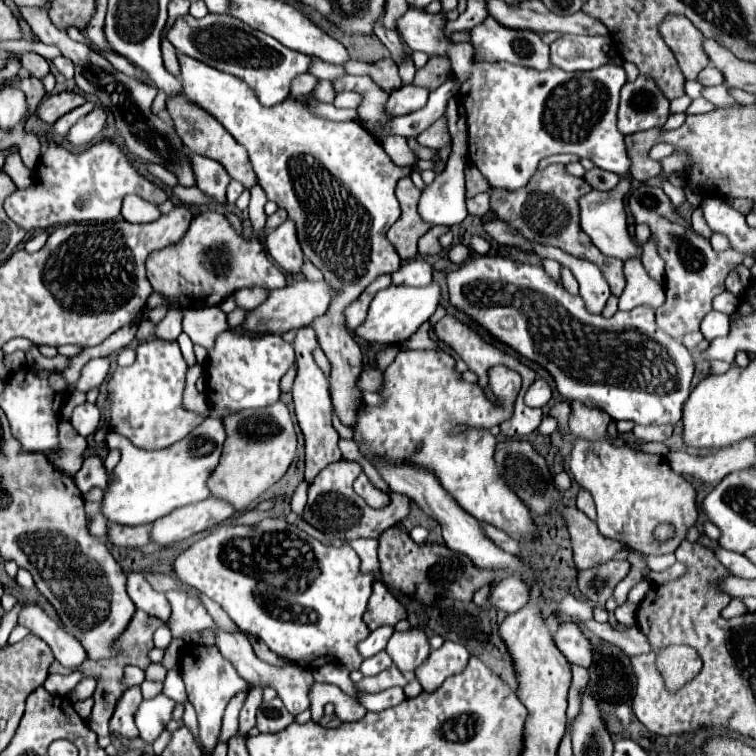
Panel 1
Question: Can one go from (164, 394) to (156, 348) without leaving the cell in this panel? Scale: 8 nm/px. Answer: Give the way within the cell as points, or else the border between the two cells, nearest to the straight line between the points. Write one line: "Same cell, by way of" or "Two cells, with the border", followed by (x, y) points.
Same cell, by way of (156, 371)

